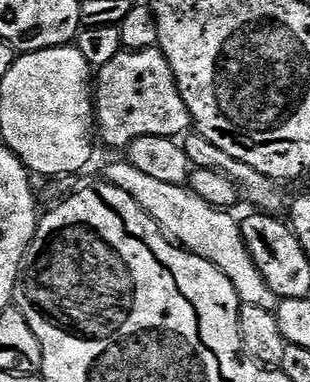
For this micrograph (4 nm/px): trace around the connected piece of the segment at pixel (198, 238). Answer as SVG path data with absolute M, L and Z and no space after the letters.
M126 160L115 162L108 168L106 181L139 201L140 206L159 223L160 227L168 235L178 239L186 249L213 263L233 284L244 307L257 304L271 308L276 305L275 293L267 286L267 281L259 270L259 262L251 259L251 254L247 251L249 244L243 239L240 223L234 222L227 215L230 213L200 201L186 189L172 182L162 182L153 180L153 176L145 176L145 172L133 168Z

